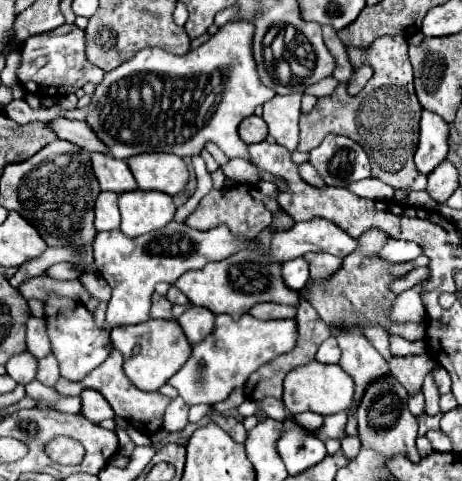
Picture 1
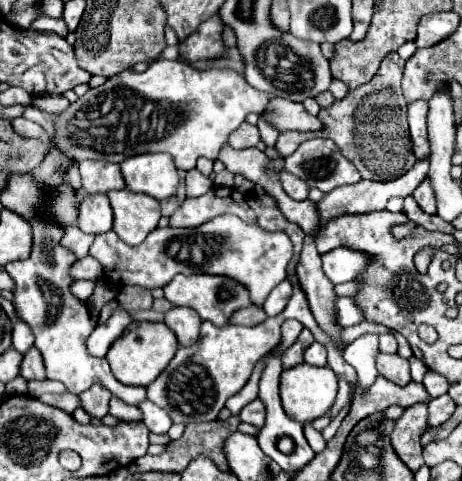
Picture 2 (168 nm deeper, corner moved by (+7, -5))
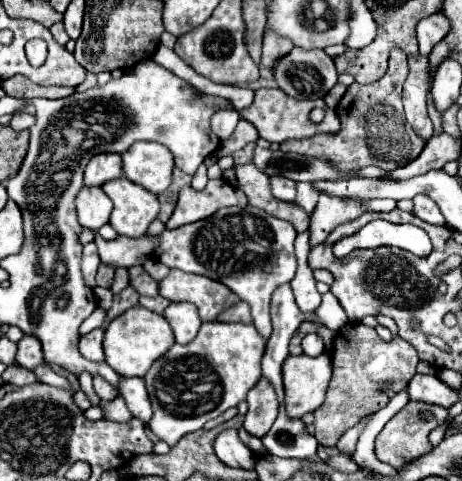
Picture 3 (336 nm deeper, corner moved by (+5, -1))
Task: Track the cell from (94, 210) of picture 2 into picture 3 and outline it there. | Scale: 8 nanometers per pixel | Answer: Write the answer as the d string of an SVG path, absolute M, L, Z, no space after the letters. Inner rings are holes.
M84 186L76 196L76 212L78 222L88 230L102 228L112 214L112 202L102 192L102 188Z

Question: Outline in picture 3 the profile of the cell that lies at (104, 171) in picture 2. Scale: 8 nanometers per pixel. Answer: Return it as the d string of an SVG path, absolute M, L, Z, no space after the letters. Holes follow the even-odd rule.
M98 154L94 156L84 170L86 186L102 186L110 180L122 178L122 158L120 154Z

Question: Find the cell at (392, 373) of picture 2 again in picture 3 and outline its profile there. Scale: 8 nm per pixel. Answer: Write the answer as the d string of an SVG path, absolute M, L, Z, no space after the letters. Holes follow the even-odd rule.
M360 322L346 324L334 342L332 354L332 382L326 394L326 402L314 412L316 420L316 440L324 446L336 446L338 438L354 426L364 414L378 412L384 408L394 394L398 394L410 378L416 374L418 366L416 350L404 342L402 338L394 336L390 342L384 342L374 328L368 328Z

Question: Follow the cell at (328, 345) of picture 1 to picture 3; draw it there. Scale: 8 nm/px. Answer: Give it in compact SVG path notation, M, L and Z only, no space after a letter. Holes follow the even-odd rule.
M306 334L302 340L302 348L306 356L320 356L324 354L324 342L318 334Z

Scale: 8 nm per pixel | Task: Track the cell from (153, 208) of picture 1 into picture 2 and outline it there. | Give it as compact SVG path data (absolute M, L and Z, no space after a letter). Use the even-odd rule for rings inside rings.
M128 188L106 194L114 210L114 232L126 244L140 244L160 220L160 204L148 194L138 194Z

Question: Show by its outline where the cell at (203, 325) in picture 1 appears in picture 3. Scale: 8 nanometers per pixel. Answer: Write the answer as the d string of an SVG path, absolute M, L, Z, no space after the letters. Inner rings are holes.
M172 302L164 310L164 318L172 326L178 344L192 342L192 338L198 334L198 328L202 324L202 320L198 316L198 308L190 302L176 302L176 304Z

